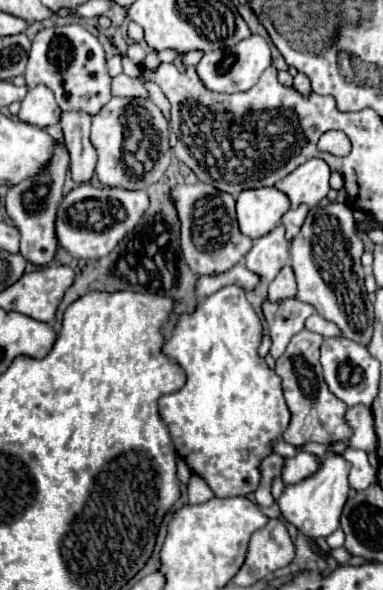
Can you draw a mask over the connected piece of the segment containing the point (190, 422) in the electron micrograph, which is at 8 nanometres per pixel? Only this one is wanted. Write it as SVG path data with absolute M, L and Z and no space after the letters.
M226 286L202 300L192 312L178 316L172 336L162 346L164 356L174 360L186 372L186 384L178 392L166 394L158 400L160 416L170 430L180 458L192 472L208 482L218 498L246 496L256 490L260 480L258 464L262 462L262 456L270 454L270 444L282 440L282 432L290 422L278 374L258 356L260 340L262 322L246 300L246 294L240 288Z

